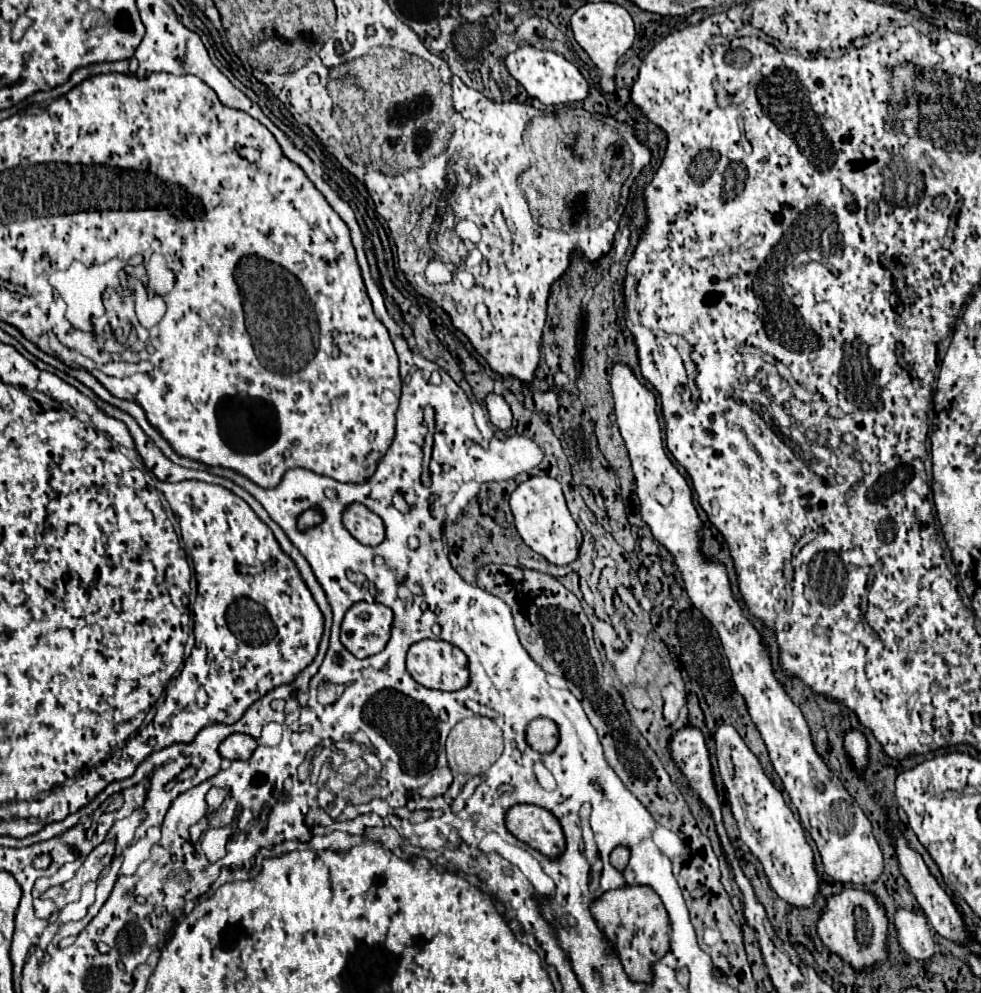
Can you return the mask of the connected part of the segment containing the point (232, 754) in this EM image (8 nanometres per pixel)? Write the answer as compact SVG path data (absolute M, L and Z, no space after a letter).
M230 734L218 748L222 758L228 760L248 760L256 750L256 740L248 734Z

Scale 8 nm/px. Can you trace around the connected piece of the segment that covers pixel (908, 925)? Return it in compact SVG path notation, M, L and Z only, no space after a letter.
M898 908L894 914L894 926L898 930L898 944L908 952L908 956L928 960L934 954L936 946L924 914L916 916L910 910Z

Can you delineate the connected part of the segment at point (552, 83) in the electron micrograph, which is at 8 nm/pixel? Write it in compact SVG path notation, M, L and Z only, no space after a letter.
M522 44L514 52L504 56L504 64L506 64L510 76L516 78L526 88L528 94L532 98L538 98L546 106L578 102L578 100L584 100L590 94L590 84L582 76L582 72L572 62L568 62L564 56L560 56L556 52L536 50L530 44Z

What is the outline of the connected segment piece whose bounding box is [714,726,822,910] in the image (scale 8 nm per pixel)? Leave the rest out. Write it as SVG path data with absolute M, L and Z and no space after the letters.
M720 726L714 738L720 774L726 786L728 804L740 828L740 838L746 842L750 852L762 862L770 886L780 898L802 910L812 908L822 886L822 876L816 870L814 850L808 844L800 822L794 818L782 794L764 774L758 758L748 750L734 726Z

